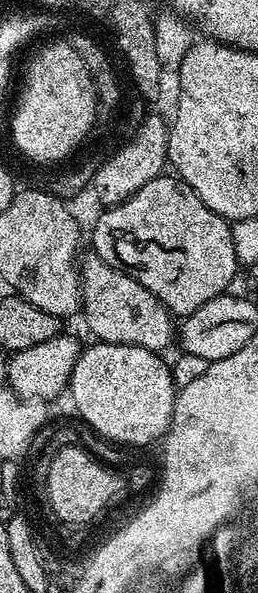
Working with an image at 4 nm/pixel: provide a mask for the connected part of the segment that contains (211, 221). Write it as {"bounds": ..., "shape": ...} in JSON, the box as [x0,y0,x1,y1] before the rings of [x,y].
{"bounds":[90,174,238,318],"shape":[[[172,174],[146,182],[130,199],[108,208],[98,218],[90,240],[93,253],[140,282],[176,318],[194,314],[210,298],[225,295],[238,269],[232,224],[214,214]]]}

